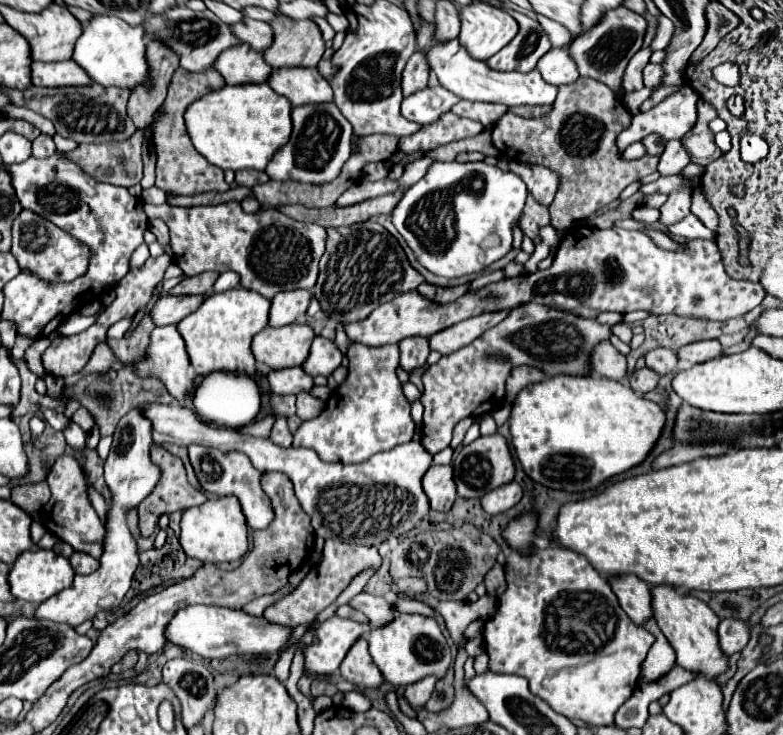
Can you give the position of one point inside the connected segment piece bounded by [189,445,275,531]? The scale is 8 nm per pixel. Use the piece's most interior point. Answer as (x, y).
(220, 473)

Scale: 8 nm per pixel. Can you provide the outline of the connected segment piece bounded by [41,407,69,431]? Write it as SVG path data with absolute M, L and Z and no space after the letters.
M41 407L41 413L43 413L43 417L47 417L47 423L49 423L53 429L57 429L57 431L61 431L61 429L69 423L69 419L67 419L63 413L59 413L59 411L51 411L51 409L47 409L47 407Z

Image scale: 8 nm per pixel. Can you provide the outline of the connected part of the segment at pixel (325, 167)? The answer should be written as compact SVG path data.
M335 103L293 107L291 117L293 117L291 139L283 149L275 153L265 173L273 181L299 181L311 185L331 183L341 173L343 163L351 155L351 137L353 137L351 123L347 123L347 119L339 111L339 107L335 107Z

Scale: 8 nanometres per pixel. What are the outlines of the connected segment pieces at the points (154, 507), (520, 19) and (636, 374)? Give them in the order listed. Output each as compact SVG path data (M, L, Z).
M154 442L150 447L150 456L153 463L161 469L161 477L159 477L159 483L155 485L155 491L151 491L151 495L137 507L139 509L139 531L141 531L141 537L151 537L153 535L153 529L157 525L159 515L171 513L171 511L179 511L179 509L189 509L189 507L201 505L205 501L203 491L193 489L189 485L189 481L185 477L185 467L183 467L179 457L171 455L169 451L165 451L162 446Z
M501 7L507 11L517 23L519 23L519 33L513 37L509 45L505 45L499 53L489 57L485 63L491 69L499 71L531 71L535 69L535 63L539 57L551 49L549 37L545 35L543 27L539 25L537 19L531 19L519 11Z
M649 367L635 369L631 375L631 389L637 395L645 395L657 387L657 381L659 381L659 375L655 375L655 371L651 371Z

